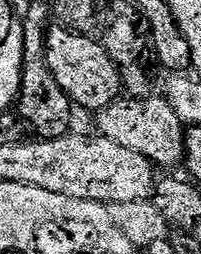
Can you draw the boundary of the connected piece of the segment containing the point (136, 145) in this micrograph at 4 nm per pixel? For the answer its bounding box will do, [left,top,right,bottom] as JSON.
[96,94,185,166]

